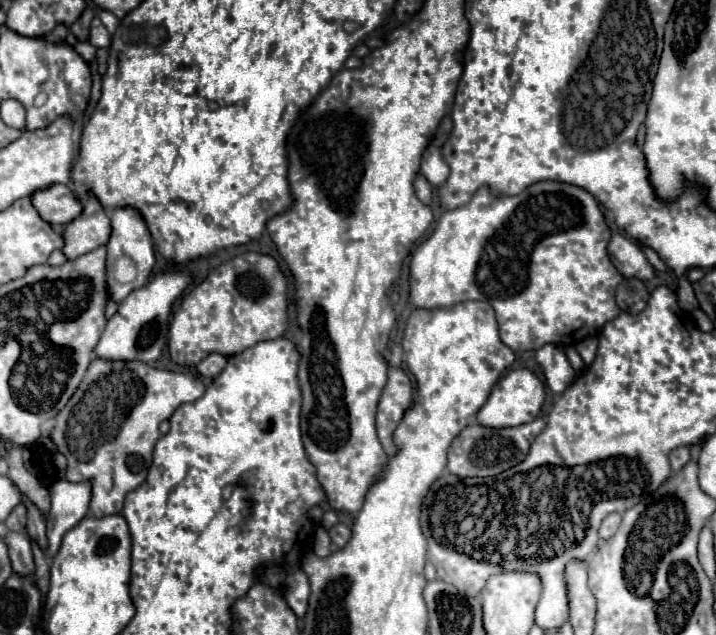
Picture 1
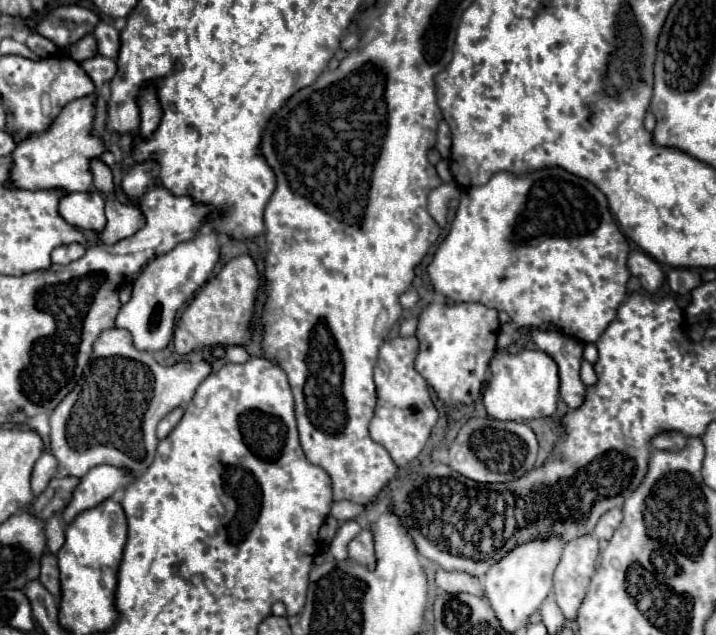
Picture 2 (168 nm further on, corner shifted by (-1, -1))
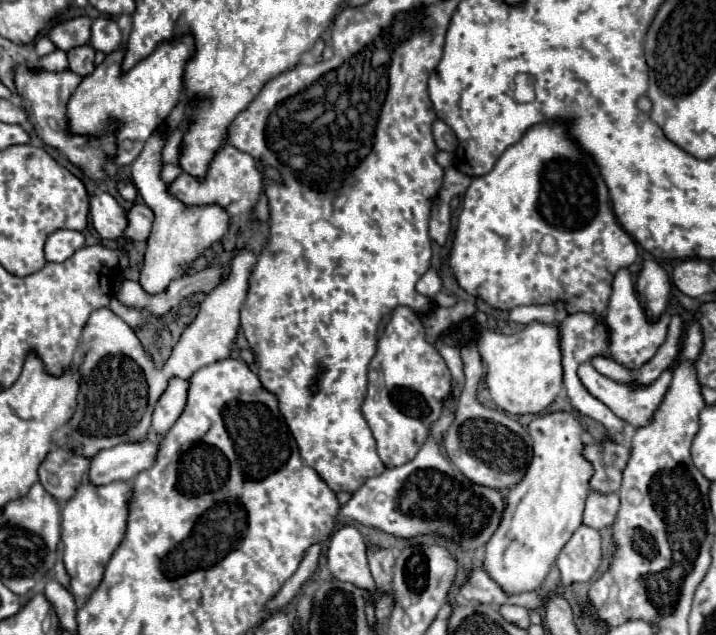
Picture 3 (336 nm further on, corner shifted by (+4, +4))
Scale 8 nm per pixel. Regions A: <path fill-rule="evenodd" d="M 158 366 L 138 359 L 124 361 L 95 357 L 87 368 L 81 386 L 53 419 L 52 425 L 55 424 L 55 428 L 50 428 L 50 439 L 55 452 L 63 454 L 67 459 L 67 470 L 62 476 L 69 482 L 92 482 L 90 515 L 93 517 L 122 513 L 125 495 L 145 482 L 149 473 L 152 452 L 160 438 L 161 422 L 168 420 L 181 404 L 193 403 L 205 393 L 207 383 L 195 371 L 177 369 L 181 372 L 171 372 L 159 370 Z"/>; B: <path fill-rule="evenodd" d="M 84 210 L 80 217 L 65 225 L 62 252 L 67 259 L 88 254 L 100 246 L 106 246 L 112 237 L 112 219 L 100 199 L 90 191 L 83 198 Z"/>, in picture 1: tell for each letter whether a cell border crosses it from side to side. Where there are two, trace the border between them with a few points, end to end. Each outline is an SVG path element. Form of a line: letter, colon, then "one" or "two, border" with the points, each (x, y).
A: one
B: one

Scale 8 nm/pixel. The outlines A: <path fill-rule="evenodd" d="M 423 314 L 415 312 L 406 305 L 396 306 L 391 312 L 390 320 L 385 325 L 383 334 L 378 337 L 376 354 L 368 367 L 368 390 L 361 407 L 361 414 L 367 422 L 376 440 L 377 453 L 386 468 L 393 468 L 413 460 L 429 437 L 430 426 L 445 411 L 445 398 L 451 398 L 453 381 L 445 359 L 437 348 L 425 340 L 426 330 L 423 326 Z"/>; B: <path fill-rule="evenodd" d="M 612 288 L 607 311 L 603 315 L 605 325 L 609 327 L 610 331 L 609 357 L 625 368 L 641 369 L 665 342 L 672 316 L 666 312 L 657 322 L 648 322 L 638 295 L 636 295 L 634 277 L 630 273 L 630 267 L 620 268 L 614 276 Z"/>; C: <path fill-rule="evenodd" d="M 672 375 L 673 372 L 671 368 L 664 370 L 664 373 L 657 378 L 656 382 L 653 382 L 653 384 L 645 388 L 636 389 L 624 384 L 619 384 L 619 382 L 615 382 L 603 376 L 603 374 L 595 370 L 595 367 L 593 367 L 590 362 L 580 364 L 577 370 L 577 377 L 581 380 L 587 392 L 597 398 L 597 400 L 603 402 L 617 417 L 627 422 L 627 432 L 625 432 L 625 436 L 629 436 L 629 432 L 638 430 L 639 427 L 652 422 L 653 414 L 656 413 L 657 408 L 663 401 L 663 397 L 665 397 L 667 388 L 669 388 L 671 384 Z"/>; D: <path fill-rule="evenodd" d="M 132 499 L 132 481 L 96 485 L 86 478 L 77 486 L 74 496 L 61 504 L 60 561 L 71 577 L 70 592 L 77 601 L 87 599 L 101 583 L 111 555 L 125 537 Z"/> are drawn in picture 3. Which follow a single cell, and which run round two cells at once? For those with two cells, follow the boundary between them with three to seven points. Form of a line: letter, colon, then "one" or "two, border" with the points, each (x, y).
A: one
B: one
C: one
D: one

